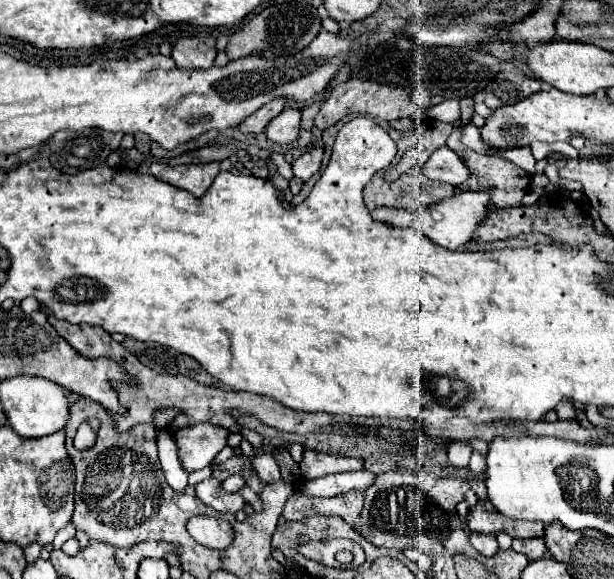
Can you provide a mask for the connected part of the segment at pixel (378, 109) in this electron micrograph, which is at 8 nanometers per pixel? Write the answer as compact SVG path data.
M346 79L342 83L336 83L330 89L328 99L322 103L322 109L314 117L314 127L324 131L326 127L338 123L346 115L368 115L368 117L374 117L374 119L394 121L394 119L410 117L416 111L418 111L418 107L412 103L410 95L400 87L388 87L388 85L364 81L364 79Z

